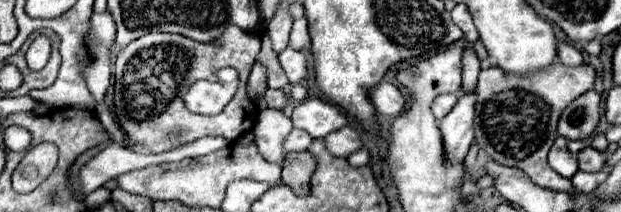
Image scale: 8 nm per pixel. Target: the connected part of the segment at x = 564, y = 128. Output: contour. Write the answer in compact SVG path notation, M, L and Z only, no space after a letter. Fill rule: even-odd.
M588 90L580 98L576 98L560 116L558 134L568 140L590 138L600 122L600 94L596 90Z

